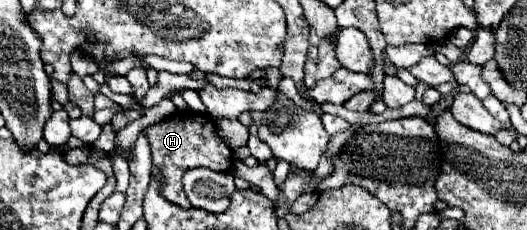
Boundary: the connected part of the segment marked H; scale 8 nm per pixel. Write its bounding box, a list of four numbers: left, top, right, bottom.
[145,114,233,208]

